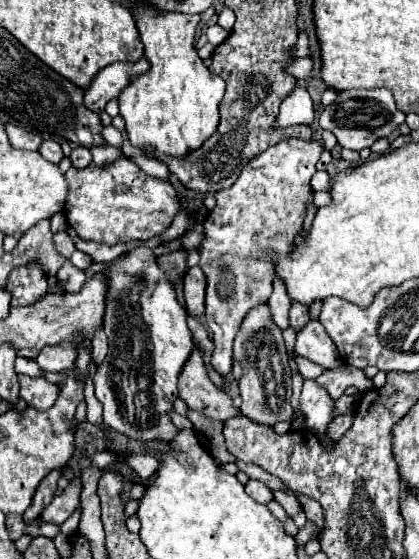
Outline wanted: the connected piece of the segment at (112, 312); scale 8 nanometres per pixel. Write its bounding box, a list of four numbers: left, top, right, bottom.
[94,248,194,442]

